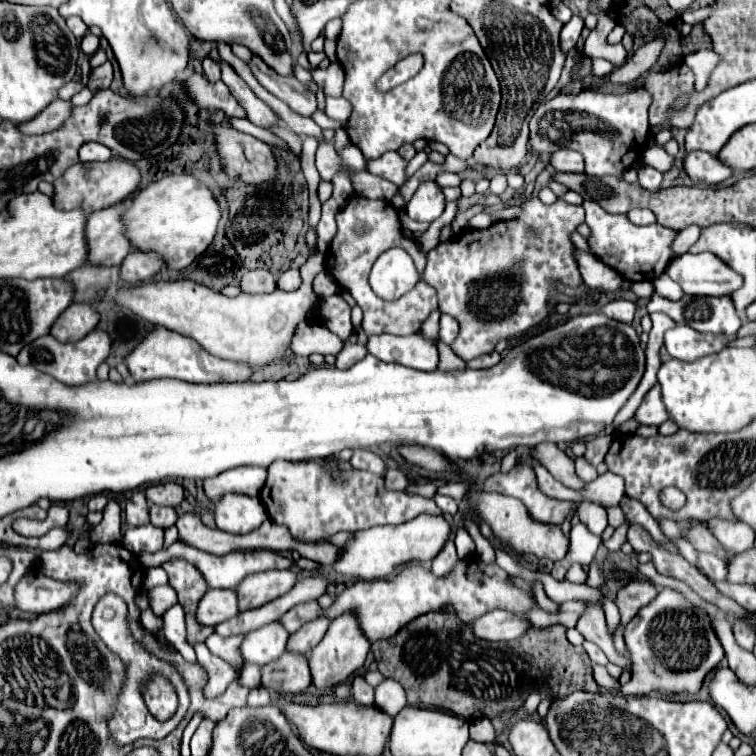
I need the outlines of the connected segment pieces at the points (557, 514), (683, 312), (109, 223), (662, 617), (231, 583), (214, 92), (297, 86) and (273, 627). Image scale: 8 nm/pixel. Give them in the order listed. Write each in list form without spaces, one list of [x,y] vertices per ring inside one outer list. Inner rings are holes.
[[[515,466],[507,474],[493,474],[485,480],[483,490],[519,498],[529,510],[529,516],[541,524],[561,524],[571,510],[571,502],[549,498],[539,490],[531,466]]]
[[[653,292],[647,310],[649,314],[663,312],[671,316],[677,324],[685,324],[697,332],[705,332],[713,336],[721,336],[721,334],[735,336],[741,326],[741,320],[737,318],[729,296],[721,296],[721,298],[683,296],[681,300],[673,302]]]
[[[123,204],[97,210],[89,216],[85,232],[89,244],[91,264],[121,264],[125,256],[133,250],[129,238],[125,236],[125,224],[121,220]]]
[[[663,588],[623,630],[633,660],[631,680],[620,688],[627,696],[645,696],[649,692],[697,694],[707,672],[711,672],[725,656],[725,650],[713,632],[709,614],[673,588]]]
[[[175,542],[171,548],[167,550],[159,550],[155,554],[151,552],[141,552],[139,560],[143,562],[143,566],[161,566],[163,562],[171,560],[171,558],[185,558],[191,564],[195,564],[199,568],[199,572],[203,574],[203,578],[207,580],[209,588],[237,588],[237,584],[241,584],[241,580],[249,574],[257,574],[257,572],[267,572],[267,570],[281,570],[281,568],[291,568],[291,560],[287,560],[285,556],[281,556],[279,552],[271,552],[271,550],[243,550],[243,552],[231,552],[225,556],[213,556],[213,554],[205,554],[197,548],[189,548],[183,546],[181,542]]]
[[[193,74],[185,80],[185,88],[189,96],[197,102],[197,106],[221,110],[227,118],[245,118],[245,114],[239,114],[237,100],[231,96],[229,88],[221,80],[209,82],[207,76]]]
[[[253,54],[247,64],[249,64],[253,76],[259,80],[259,84],[265,90],[269,90],[273,96],[283,100],[291,110],[299,112],[301,116],[311,116],[315,112],[315,108],[317,108],[315,94],[311,90],[307,90],[297,78],[279,76],[257,54]]]
[[[271,622],[245,636],[241,644],[241,654],[245,662],[255,662],[265,666],[281,658],[281,654],[285,654],[287,640],[289,640],[287,630],[279,622]]]

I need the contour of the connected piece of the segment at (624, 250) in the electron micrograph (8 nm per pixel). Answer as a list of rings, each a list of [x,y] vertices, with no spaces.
[[[583,202],[585,208],[585,222],[591,228],[589,246],[591,252],[607,266],[617,270],[625,280],[639,282],[639,280],[655,280],[663,274],[665,266],[671,260],[671,242],[675,238],[675,230],[669,230],[661,224],[649,226],[635,226],[625,214],[609,214],[597,202]]]

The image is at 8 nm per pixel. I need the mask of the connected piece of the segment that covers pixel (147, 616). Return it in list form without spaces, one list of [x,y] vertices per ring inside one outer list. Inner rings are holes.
[[[151,608],[143,610],[143,614],[141,614],[141,624],[143,624],[145,630],[149,630],[149,632],[153,632],[153,634],[163,632],[163,618],[155,616]]]

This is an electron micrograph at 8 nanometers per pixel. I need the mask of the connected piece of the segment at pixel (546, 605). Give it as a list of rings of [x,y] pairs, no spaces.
[[[534,581],[533,588],[535,590],[535,597],[539,606],[548,613],[557,613],[559,605],[547,597],[541,581]]]

